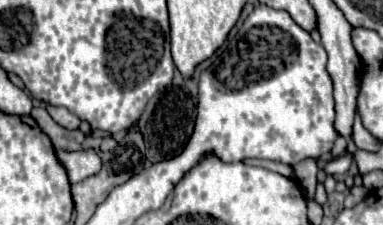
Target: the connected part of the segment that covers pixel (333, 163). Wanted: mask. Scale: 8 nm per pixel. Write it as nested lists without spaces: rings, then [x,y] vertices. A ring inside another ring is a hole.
[[[346,153],[344,156],[333,158],[328,162],[326,166],[326,172],[328,174],[344,174],[346,173],[352,164],[352,155]]]

